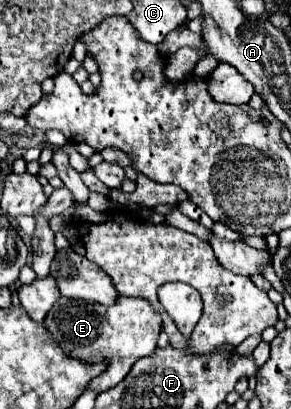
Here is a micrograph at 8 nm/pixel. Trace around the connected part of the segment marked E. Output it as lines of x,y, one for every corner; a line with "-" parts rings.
61,296
49,310
43,324
67,354
87,362
101,362
101,360
109,362
107,370
99,378
95,378
89,386
97,388
99,392
117,386
129,374
131,366
139,358
149,356
157,348
161,332
159,312
155,312
145,298
131,298
131,296
121,296
111,306

